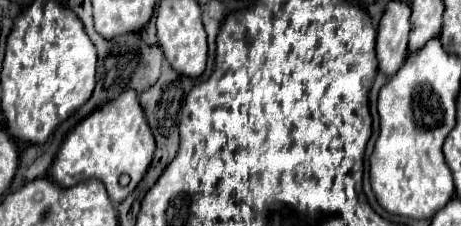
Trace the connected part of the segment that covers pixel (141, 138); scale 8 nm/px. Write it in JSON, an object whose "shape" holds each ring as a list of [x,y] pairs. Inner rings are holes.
{"shape":[[[124,91],[120,99],[98,107],[92,115],[88,115],[88,119],[78,123],[66,135],[60,151],[56,153],[50,175],[60,187],[74,187],[76,183],[82,183],[84,179],[92,177],[100,179],[108,191],[108,197],[118,205],[142,181],[144,173],[152,163],[154,149],[156,143],[152,139],[148,121],[144,119],[144,107],[140,107],[136,91]],[[122,173],[132,177],[132,181],[126,187],[120,187],[118,183]]]}

